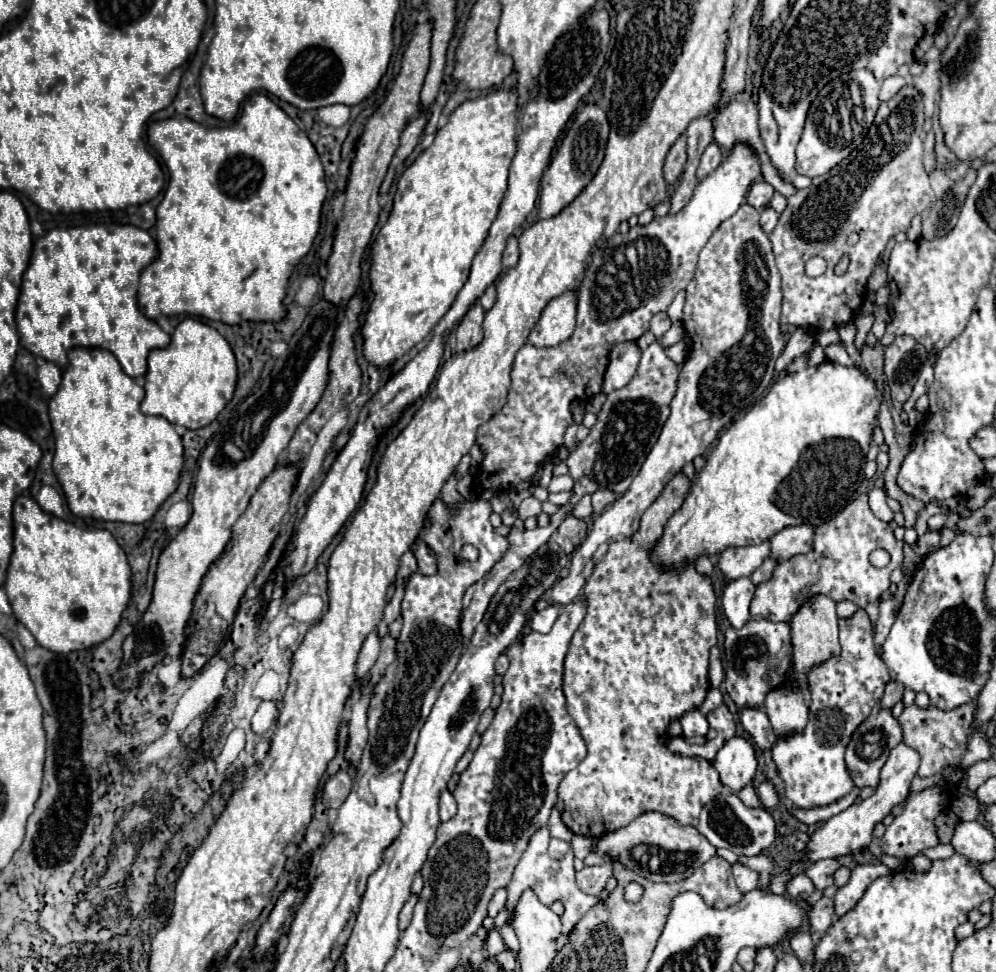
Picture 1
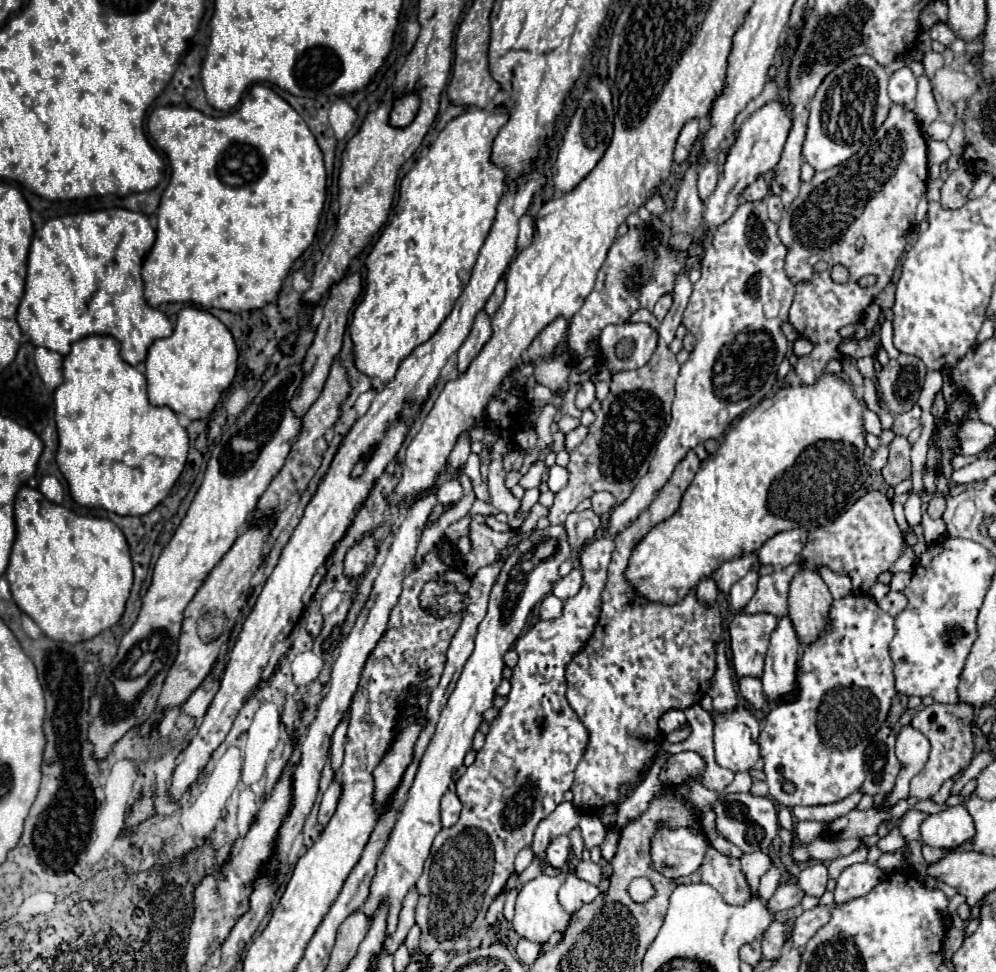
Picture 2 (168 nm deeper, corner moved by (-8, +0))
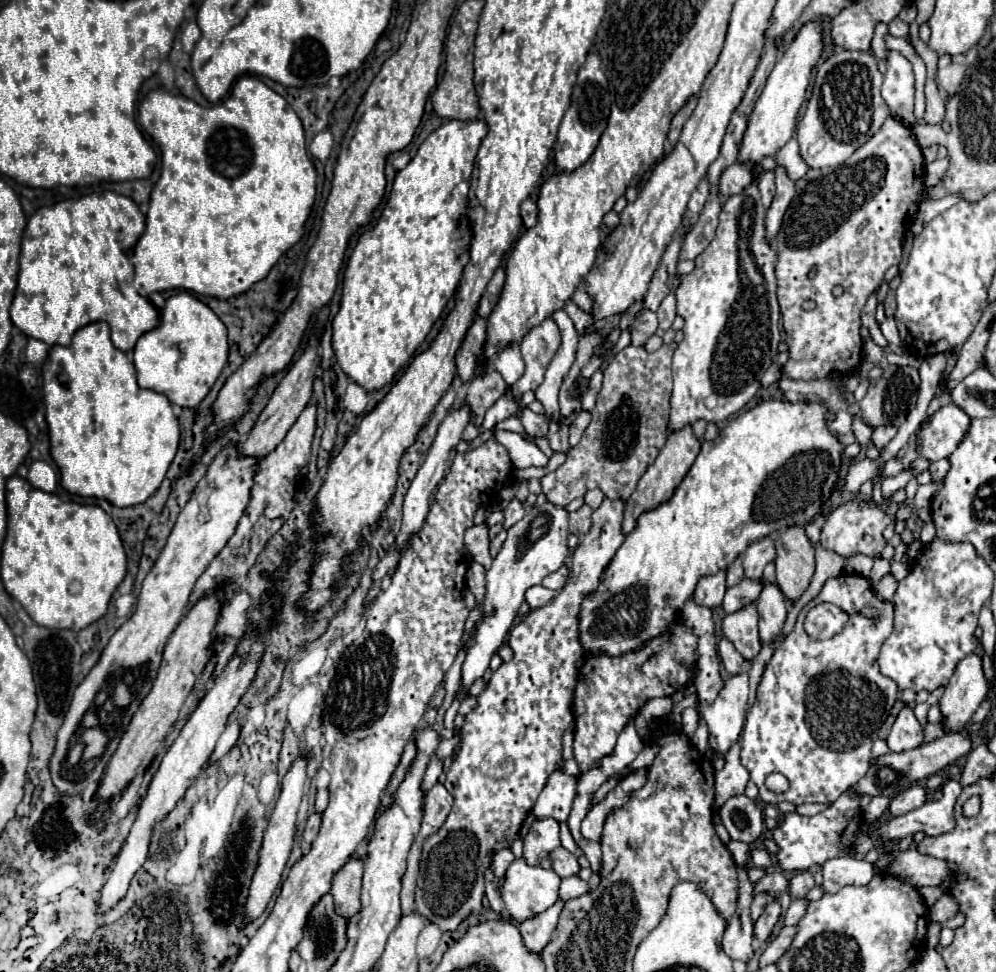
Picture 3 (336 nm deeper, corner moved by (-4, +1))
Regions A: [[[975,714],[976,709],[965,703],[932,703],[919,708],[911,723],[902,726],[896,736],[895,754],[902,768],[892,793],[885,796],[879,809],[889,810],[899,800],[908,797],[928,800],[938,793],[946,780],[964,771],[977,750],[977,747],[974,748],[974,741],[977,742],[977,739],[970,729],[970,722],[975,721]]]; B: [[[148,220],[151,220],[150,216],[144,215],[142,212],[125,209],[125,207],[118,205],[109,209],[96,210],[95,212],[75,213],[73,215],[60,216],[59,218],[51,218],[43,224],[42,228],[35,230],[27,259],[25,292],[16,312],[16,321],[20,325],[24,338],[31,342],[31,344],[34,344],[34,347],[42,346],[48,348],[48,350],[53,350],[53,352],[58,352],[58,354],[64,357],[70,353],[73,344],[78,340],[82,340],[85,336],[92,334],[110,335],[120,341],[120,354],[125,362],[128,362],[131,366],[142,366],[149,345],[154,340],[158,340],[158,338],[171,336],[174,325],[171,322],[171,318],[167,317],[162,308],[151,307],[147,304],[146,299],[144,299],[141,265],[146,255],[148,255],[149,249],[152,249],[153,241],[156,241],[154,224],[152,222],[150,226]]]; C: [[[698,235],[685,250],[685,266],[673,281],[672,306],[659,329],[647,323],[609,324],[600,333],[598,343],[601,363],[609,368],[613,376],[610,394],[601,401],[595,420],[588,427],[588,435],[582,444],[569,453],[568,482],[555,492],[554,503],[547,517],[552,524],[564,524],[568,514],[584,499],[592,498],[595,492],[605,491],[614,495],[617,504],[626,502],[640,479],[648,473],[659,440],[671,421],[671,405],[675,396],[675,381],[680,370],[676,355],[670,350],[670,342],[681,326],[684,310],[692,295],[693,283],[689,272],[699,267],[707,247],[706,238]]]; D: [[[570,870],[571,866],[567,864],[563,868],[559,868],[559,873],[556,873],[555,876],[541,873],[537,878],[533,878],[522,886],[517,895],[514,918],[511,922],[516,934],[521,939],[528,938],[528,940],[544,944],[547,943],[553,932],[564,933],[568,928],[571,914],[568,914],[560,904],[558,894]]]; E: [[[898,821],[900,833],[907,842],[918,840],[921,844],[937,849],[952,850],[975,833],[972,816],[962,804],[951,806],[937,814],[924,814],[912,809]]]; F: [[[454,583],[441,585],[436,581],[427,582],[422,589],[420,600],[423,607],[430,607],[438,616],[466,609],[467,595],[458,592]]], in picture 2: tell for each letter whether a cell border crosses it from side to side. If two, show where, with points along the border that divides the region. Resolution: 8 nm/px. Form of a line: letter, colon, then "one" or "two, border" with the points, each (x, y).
A: two, border (910, 723), (919, 729), (929, 741), (930, 751), (920, 771), (909, 781), (909, 796)
B: one
C: two, border (659, 329), (657, 346), (651, 357), (643, 365), (634, 369), (624, 369), (612, 373)
D: one
E: two, border (927, 814), (919, 824), (919, 838), (921, 840)
F: one

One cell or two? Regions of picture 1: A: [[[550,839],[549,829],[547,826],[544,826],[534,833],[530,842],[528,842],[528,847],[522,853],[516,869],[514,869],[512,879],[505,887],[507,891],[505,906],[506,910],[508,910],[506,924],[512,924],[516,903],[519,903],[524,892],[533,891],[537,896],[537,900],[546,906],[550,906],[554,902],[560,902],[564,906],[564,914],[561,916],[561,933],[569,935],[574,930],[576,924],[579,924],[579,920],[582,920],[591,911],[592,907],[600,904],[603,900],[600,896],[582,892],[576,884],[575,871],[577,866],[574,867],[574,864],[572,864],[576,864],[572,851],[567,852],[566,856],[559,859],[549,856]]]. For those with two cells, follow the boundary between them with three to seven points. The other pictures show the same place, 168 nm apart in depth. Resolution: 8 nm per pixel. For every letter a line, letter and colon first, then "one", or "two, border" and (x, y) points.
A: one

